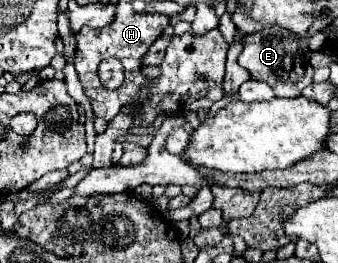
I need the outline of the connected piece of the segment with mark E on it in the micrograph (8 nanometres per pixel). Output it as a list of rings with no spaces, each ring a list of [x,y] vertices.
[[[269,27],[261,33],[247,35],[243,41],[243,51],[239,55],[239,65],[251,73],[251,79],[265,81],[281,97],[299,97],[301,91],[311,85],[313,67],[309,65],[309,43],[287,29]]]

